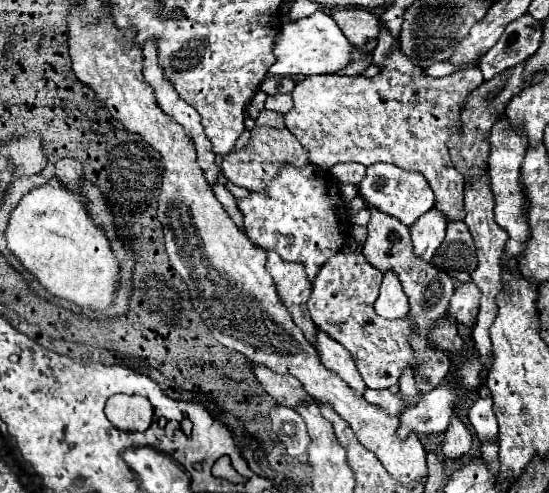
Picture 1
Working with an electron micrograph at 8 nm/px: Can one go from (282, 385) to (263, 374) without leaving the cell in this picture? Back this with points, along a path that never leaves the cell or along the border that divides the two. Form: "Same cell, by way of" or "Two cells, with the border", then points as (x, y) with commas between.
Same cell, by way of (274, 386)

